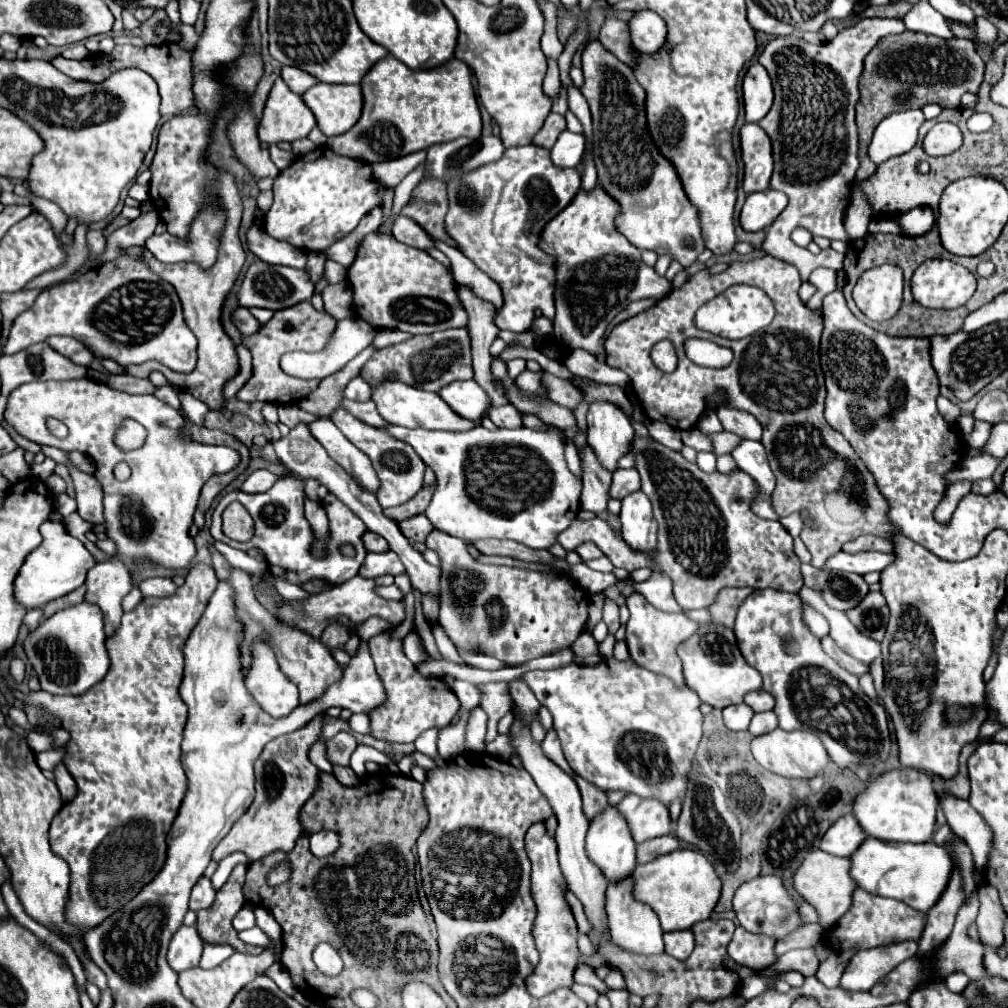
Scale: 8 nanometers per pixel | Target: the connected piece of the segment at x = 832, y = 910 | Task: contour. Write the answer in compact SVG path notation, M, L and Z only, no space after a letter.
M812 850L794 874L794 888L806 902L810 902L818 910L820 924L822 926L832 926L852 906L852 892L858 886L850 876L850 858L832 856L832 854L822 852L822 850Z

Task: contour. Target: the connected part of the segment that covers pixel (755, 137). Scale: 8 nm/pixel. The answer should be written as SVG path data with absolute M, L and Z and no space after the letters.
M744 124L740 130L742 158L744 158L744 192L768 190L774 168L772 144L768 134L758 124Z

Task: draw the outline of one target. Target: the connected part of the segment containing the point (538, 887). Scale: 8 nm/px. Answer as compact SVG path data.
M536 822L530 826L530 830L526 834L526 852L532 862L532 898L538 908L532 936L534 936L538 952L540 952L540 962L534 968L534 972L528 976L526 986L532 996L540 998L540 996L550 994L556 988L574 984L574 970L580 964L578 926L576 926L574 914L566 902L566 880L558 866L556 840L552 834L548 834L544 822Z

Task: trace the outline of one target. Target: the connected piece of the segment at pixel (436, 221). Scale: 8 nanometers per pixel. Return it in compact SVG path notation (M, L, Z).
M424 176L424 180L412 190L410 202L400 214L416 220L428 234L444 240L452 246L452 240L444 236L444 212L448 212L448 198L442 180Z

